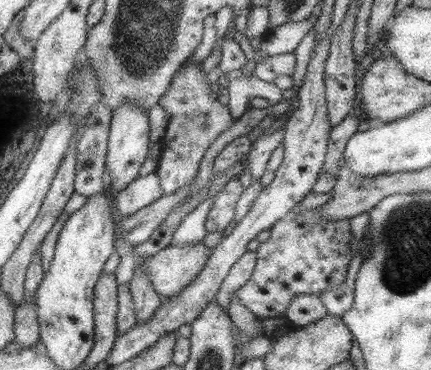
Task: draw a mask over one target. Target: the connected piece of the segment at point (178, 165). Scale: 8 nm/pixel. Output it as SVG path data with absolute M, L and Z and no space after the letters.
M189 58L176 70L168 89L158 98L157 104L163 107L168 116L155 169L161 193L164 195L174 193L187 183L193 183L204 151L235 120L229 114L228 106L221 105L216 100L217 95L210 89L211 84L212 81L202 71L199 63L194 63Z

